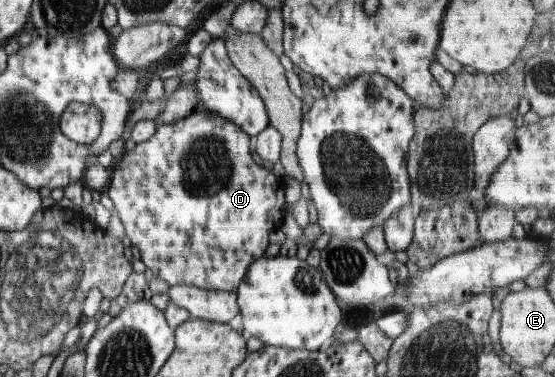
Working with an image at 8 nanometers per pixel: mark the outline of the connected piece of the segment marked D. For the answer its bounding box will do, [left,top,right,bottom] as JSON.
[106,108,285,291]

